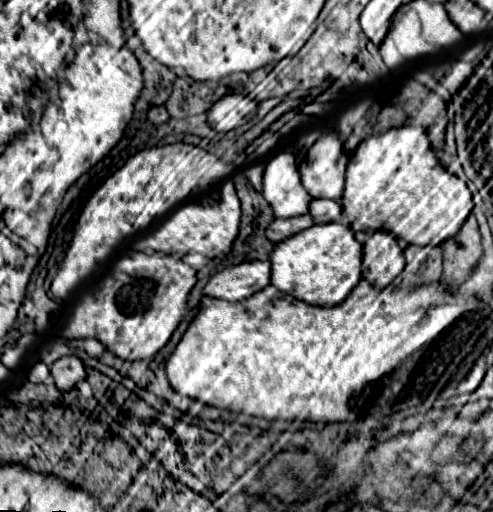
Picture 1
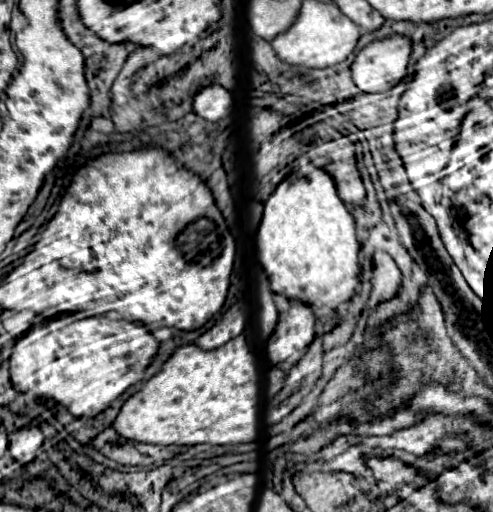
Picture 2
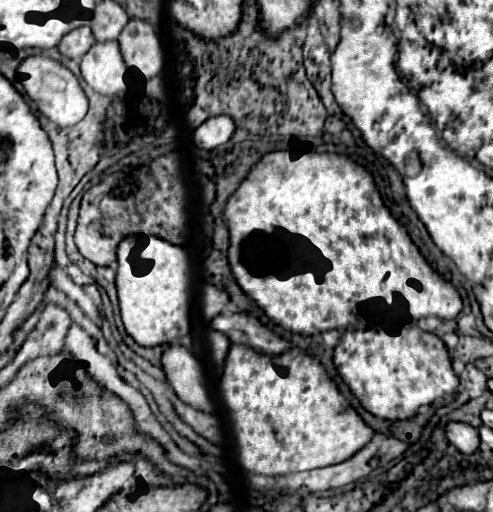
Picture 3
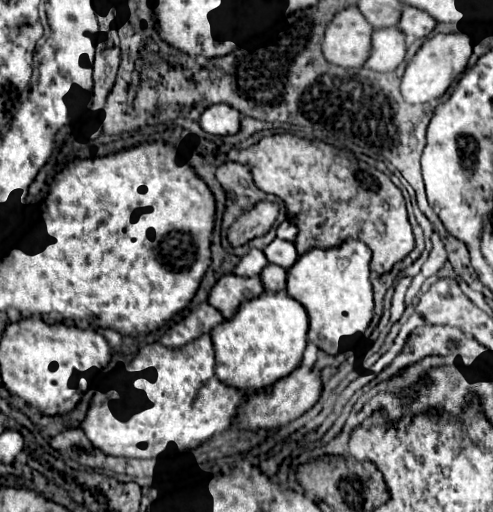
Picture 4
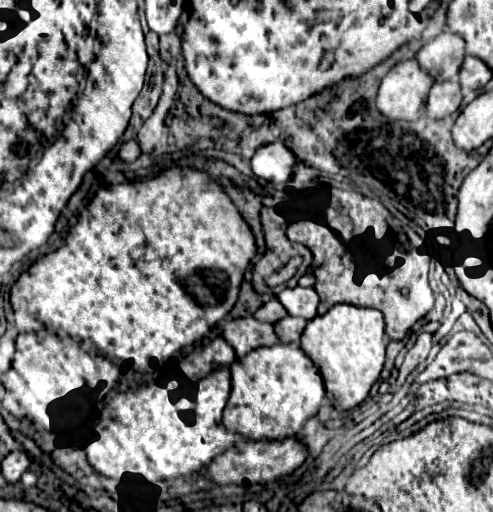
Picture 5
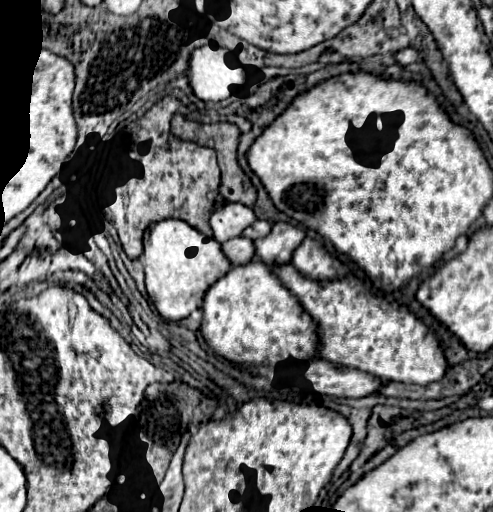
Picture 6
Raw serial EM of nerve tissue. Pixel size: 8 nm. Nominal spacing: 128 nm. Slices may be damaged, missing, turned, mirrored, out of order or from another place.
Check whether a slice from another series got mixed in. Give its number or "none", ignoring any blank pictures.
none

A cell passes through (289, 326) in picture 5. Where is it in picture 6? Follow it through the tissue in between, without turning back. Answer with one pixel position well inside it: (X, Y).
(239, 251)

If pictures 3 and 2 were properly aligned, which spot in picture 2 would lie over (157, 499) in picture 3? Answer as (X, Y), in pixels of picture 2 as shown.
(316, 465)

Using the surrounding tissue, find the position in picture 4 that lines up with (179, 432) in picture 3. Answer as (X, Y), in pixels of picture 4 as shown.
(323, 427)

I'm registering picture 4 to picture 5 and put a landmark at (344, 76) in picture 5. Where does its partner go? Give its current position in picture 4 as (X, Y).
(300, 26)

